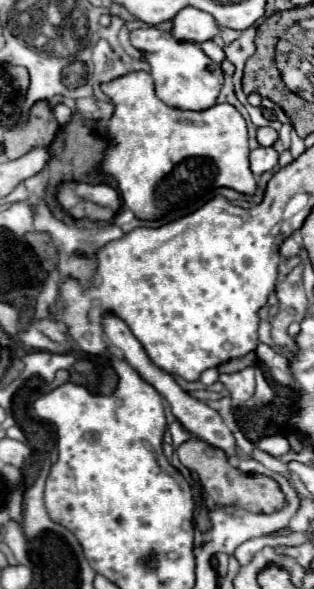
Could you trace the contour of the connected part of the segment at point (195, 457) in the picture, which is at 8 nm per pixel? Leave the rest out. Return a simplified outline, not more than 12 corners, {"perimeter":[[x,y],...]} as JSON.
{"perimeter":[[188,439],[186,469],[216,505],[274,513],[284,505],[276,481],[242,475],[224,451]]}

